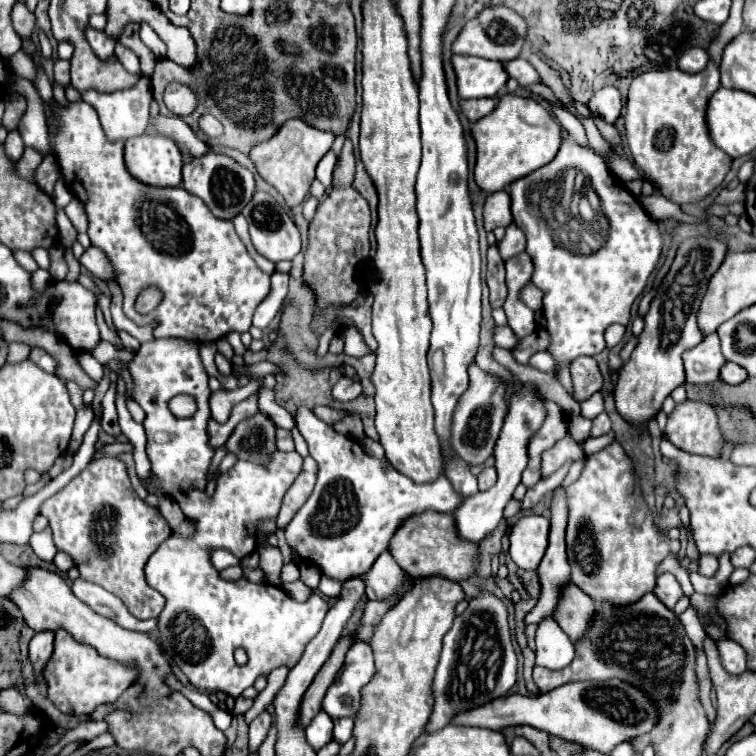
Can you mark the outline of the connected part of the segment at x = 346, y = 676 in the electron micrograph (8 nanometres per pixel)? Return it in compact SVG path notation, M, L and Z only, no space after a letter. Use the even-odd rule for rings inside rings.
M356 642L346 654L340 676L330 684L322 710L332 718L354 716L360 708L360 688L374 676L374 656L366 642Z

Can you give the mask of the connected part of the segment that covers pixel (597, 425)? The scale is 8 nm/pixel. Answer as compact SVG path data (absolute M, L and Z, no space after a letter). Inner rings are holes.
M602 412L602 414L598 414L598 416L592 420L592 432L590 432L590 436L602 436L602 434L606 434L608 430L610 430L610 418L608 418L606 412Z

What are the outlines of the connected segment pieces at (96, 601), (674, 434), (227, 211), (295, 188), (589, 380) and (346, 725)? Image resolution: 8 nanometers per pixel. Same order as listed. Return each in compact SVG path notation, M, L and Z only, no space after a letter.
M78 578L72 584L72 592L78 600L88 604L96 614L114 620L122 628L130 628L130 630L138 630L138 632L146 632L146 634L150 634L156 628L156 620L138 620L138 618L134 618L126 610L124 602L118 600L118 596L110 594L108 590L104 590L98 584L90 584L90 582L84 582L84 580Z
M698 400L676 404L666 422L666 438L680 450L700 456L718 456L722 434L712 408Z
M208 152L200 158L192 158L190 162L186 162L182 168L182 176L184 176L182 186L194 196L202 198L202 202L210 208L210 212L222 220L232 220L234 216L238 216L242 208L252 200L256 190L254 174L248 168L238 164L230 156L216 152Z
M286 120L282 128L272 136L270 140L264 140L256 144L250 150L250 158L260 172L260 176L270 182L286 200L286 204L292 208L304 200L304 196L310 190L310 184L314 182L314 170L320 158L330 150L334 140L334 134L316 130L308 126L304 120Z
M580 356L570 364L570 374L574 382L574 396L578 402L586 400L594 392L602 388L602 374L598 370L598 364L590 356Z
M344 718L344 720L332 720L334 722L334 740L344 744L350 740L352 736L352 718Z

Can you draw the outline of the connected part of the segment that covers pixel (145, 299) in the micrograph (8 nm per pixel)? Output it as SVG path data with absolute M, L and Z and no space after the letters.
M148 287L145 290L142 290L142 294L138 296L135 302L136 312L140 312L140 314L152 312L160 303L162 297L161 291L156 287Z

